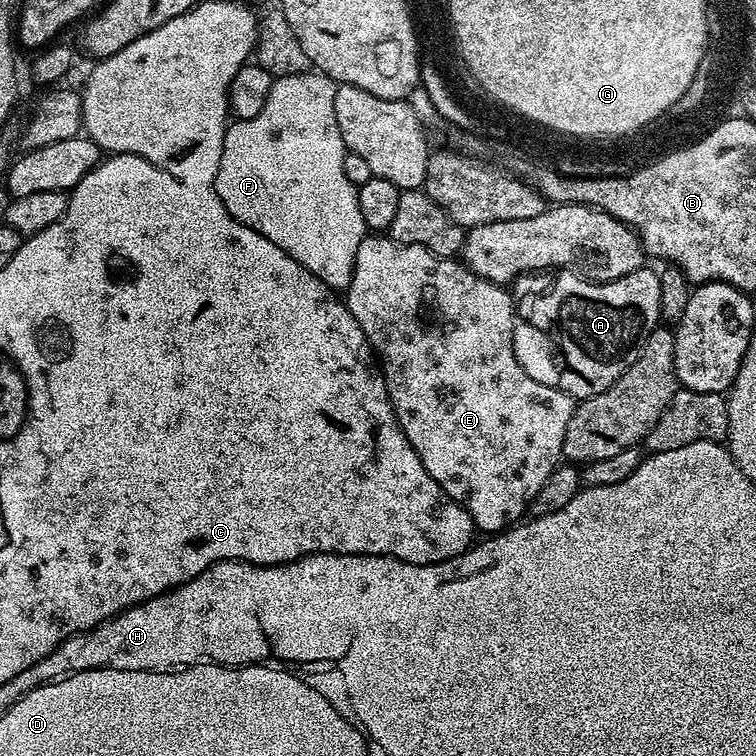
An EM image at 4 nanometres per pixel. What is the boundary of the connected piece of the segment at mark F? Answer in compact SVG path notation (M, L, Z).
M309 70L289 76L276 76L270 86L270 98L266 98L266 106L262 106L262 110L258 110L258 114L254 114L254 118L233 119L229 123L222 142L222 162L218 162L214 191L216 197L222 202L222 206L226 206L226 210L230 210L230 214L238 222L250 226L250 230L262 234L262 238L270 238L270 242L274 242L274 246L282 246L282 250L286 250L286 254L290 254L290 258L294 258L294 262L306 266L306 270L310 270L310 274L317 276L327 288L347 290L350 286L350 278L354 274L358 246L362 246L366 229L362 222L362 209L358 206L357 185L352 184L350 178L346 178L346 173L342 171L346 149L342 142L342 134L338 130L338 118L334 118L334 94L337 87L336 81L331 80L329 76L325 76L319 70Z

